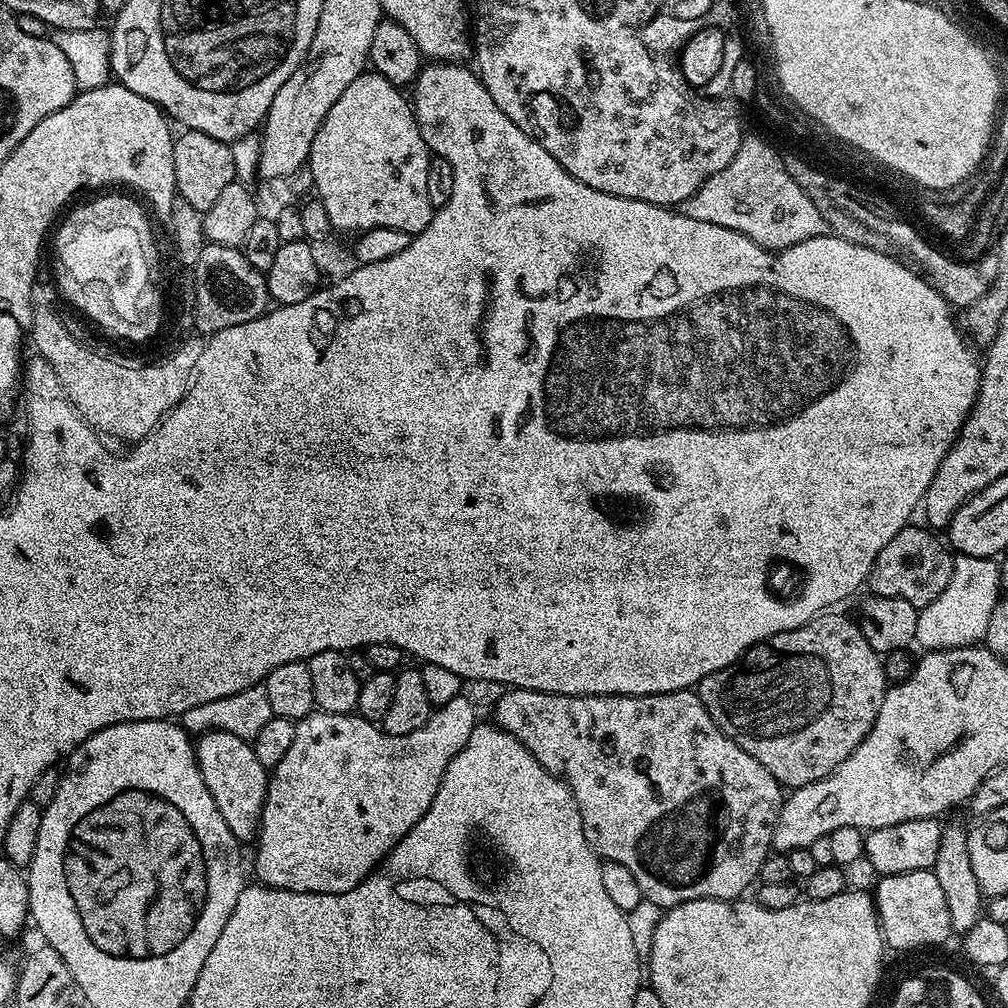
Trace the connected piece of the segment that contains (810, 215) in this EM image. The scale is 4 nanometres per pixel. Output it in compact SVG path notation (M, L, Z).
M745 139L730 163L684 201L684 215L746 234L746 238L769 250L789 248L810 238L829 235L826 218L822 218L818 206L806 198L802 186L794 182L784 168L784 162L785 157L779 156L770 145Z

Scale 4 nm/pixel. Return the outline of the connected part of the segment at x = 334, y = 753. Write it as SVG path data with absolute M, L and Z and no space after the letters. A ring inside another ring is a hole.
M462 694L454 698L454 702L446 702L435 709L428 721L414 734L392 736L389 732L381 730L373 721L365 720L359 714L334 714L313 710L308 716L295 721L294 743L290 751L282 757L276 768L271 769L268 777L268 793L264 809L260 812L260 826L255 837L256 844L256 876L259 883L269 888L281 888L291 892L321 892L322 894L338 894L348 892L358 886L367 876L373 875L379 868L381 860L391 852L392 848L413 826L430 810L430 802L434 802L434 794L438 794L438 786L442 782L442 774L446 774L446 766L470 742L472 731L478 723L476 708L467 700L467 695Z

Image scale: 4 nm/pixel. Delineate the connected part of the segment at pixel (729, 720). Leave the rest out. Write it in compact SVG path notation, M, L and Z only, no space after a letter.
M818 615L794 630L774 634L764 643L756 644L748 649L740 659L735 660L730 666L718 670L714 674L706 674L706 678L702 678L698 685L700 700L706 706L710 718L714 718L716 725L735 744L742 746L742 750L746 750L746 754L758 758L758 762L762 762L762 766L766 766L766 770L770 770L773 778L788 790L801 788L810 782L818 782L822 778L826 778L835 768L839 768L842 762L846 762L846 758L850 758L850 754L854 754L854 750L864 741L866 734L870 734L870 730L874 726L874 718L878 718L878 710L882 710L884 695L887 694L890 687L890 681L884 675L884 662L881 653L876 652L870 646L870 642L866 642L859 623L855 619L847 620L844 616L828 615Z

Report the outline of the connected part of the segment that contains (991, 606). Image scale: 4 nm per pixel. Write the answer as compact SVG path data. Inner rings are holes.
M957 555L952 562L952 573L950 582L946 582L946 590L942 590L934 602L918 611L915 643L921 644L924 650L979 645L990 626L996 605L1002 599L1000 591L1000 566L995 559Z

